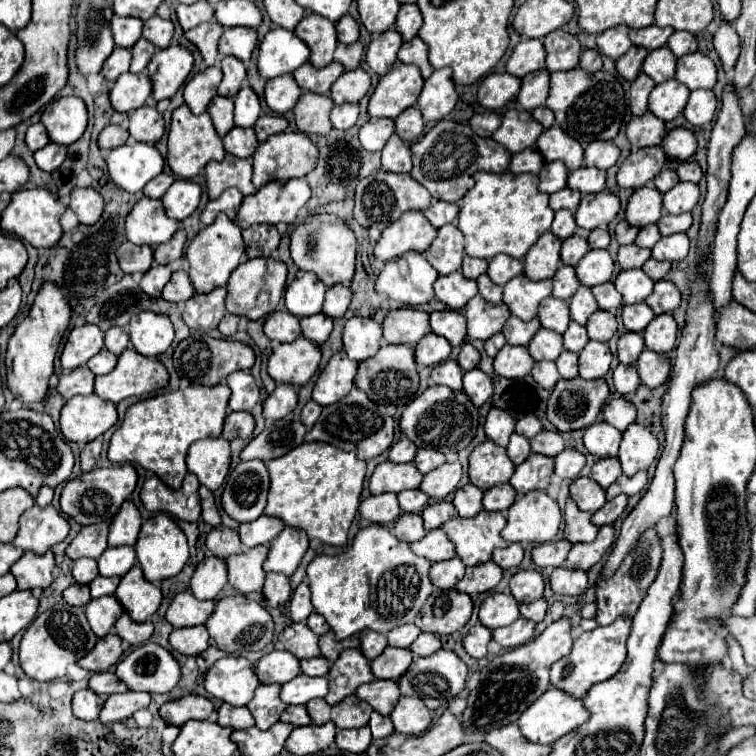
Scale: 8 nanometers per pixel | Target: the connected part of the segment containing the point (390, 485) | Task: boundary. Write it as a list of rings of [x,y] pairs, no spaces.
[[[381,462],[375,472],[369,478],[369,490],[371,494],[383,494],[383,492],[401,492],[409,488],[419,488],[423,476],[415,468],[413,462],[407,464],[395,464],[395,462]]]

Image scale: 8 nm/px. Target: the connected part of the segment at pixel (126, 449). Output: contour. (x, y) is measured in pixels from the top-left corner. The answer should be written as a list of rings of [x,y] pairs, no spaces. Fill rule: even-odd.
[[[227,384],[217,386],[189,386],[169,394],[157,394],[133,404],[119,430],[109,442],[109,460],[115,464],[141,464],[145,470],[155,472],[167,486],[181,488],[187,474],[185,454],[187,448],[201,438],[219,438],[223,420],[229,412]]]

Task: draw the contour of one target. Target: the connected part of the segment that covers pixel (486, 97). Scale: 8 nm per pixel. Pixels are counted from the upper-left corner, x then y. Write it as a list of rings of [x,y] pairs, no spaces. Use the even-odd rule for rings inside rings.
[[[507,72],[503,74],[489,74],[481,86],[479,86],[479,94],[477,100],[481,106],[489,108],[489,110],[499,110],[503,108],[507,102],[515,100],[517,92],[521,88],[521,80],[515,76],[509,76]]]

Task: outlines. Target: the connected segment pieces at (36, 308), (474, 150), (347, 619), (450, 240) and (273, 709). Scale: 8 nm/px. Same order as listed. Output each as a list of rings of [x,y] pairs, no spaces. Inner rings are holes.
[[[47,284],[47,288],[39,290],[29,310],[29,316],[23,320],[23,324],[15,328],[13,336],[9,338],[9,346],[5,354],[7,388],[23,406],[31,406],[45,400],[49,378],[54,373],[57,348],[69,326],[69,318],[71,318],[71,308],[67,308],[67,300],[59,296],[59,288],[51,288],[51,284]]]
[[[451,120],[437,122],[425,136],[421,136],[417,142],[413,142],[411,154],[413,154],[411,176],[421,186],[425,186],[431,192],[433,198],[443,200],[443,202],[459,202],[469,192],[469,188],[473,186],[473,174],[475,172],[479,172],[479,170],[485,170],[485,172],[505,172],[509,168],[509,162],[511,162],[511,152],[507,152],[493,138],[475,136],[475,132],[471,132],[471,128],[467,124],[459,124],[459,122],[451,122]]]
[[[371,524],[357,532],[347,552],[339,556],[317,556],[307,566],[307,580],[309,580],[309,590],[315,610],[327,620],[337,640],[345,640],[347,636],[353,636],[365,628],[385,634],[391,628],[413,622],[433,588],[427,574],[429,566],[431,562],[427,558],[413,554],[407,542],[399,542],[387,528],[379,524]]]
[[[447,224],[439,228],[435,242],[425,252],[425,258],[439,274],[453,274],[461,268],[461,260],[465,256],[465,240],[457,226]]]
[[[271,684],[271,686],[257,686],[257,690],[255,690],[255,696],[253,696],[253,700],[247,704],[247,708],[251,710],[251,714],[253,714],[253,718],[255,718],[255,726],[259,728],[259,730],[267,730],[267,728],[271,728],[277,720],[279,720],[279,716],[281,716],[281,712],[287,708],[283,702],[281,702],[281,698],[279,698],[279,692],[281,692],[281,686],[279,684]]]

